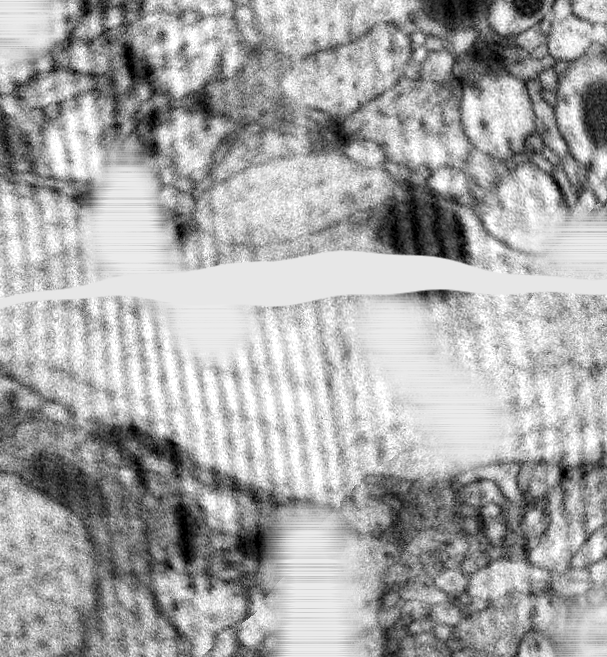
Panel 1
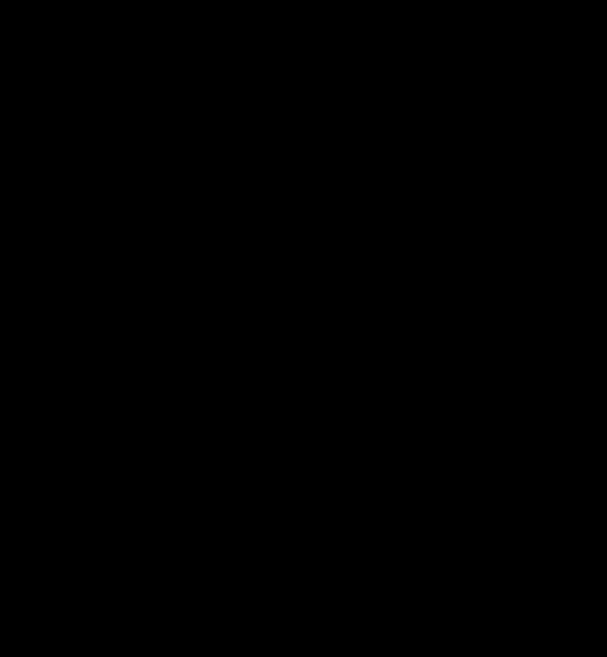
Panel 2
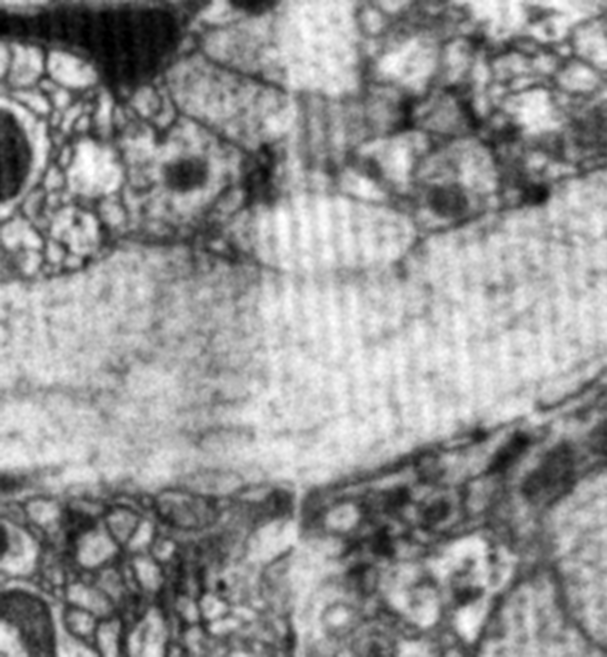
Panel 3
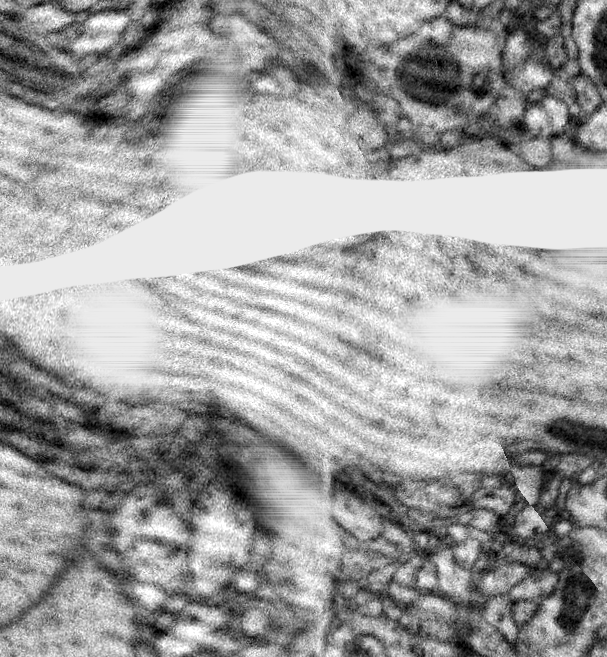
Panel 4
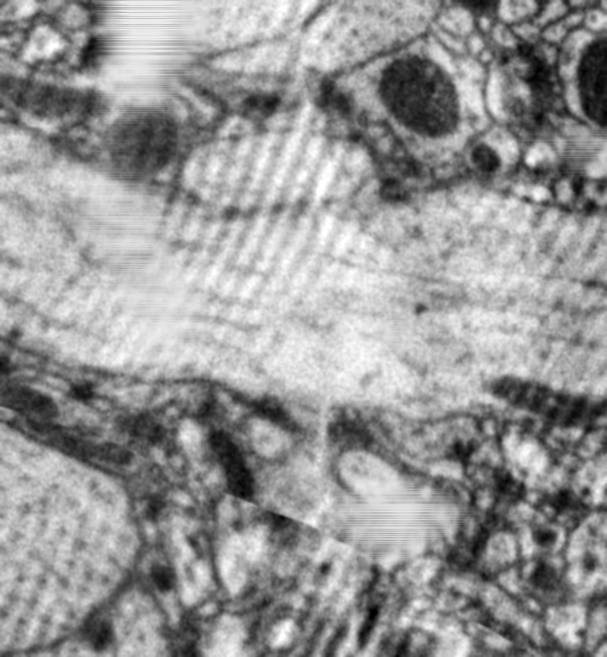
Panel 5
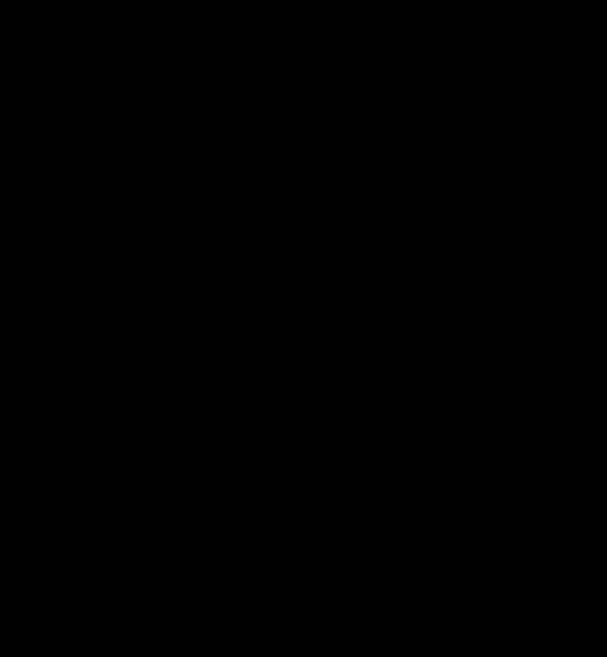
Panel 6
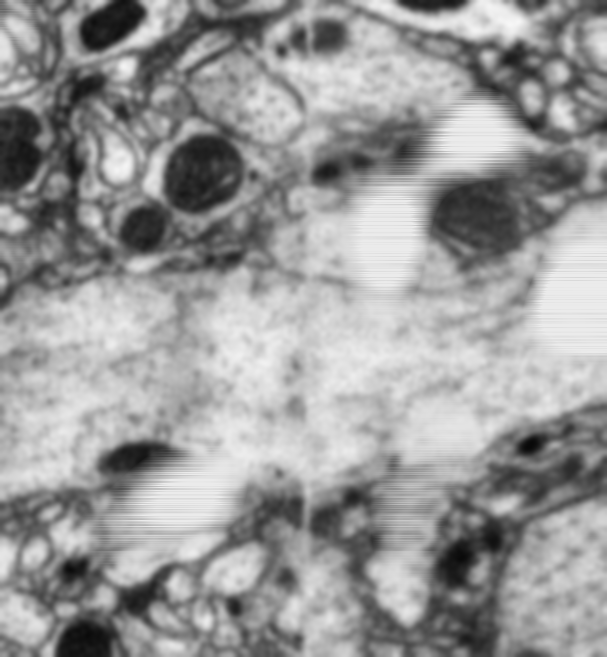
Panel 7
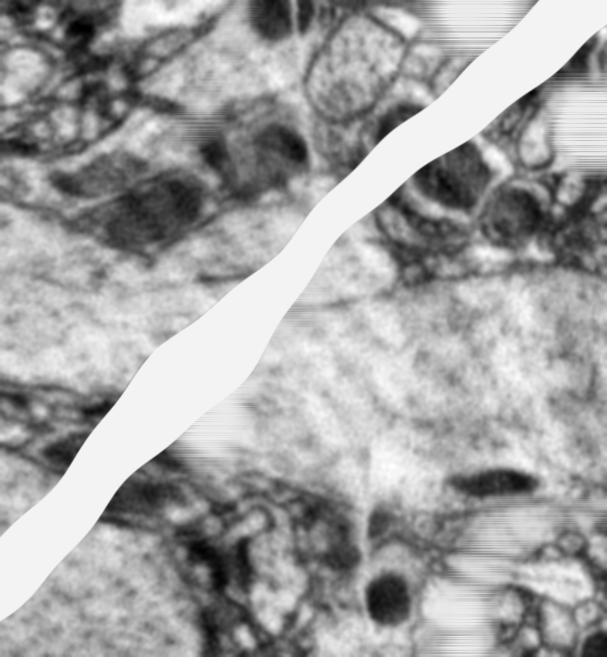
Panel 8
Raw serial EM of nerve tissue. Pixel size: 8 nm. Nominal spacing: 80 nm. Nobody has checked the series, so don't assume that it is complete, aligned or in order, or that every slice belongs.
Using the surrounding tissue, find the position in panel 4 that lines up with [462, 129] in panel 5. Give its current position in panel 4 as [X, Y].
[470, 97]

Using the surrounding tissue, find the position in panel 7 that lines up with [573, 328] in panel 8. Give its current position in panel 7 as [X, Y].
[93, 323]

